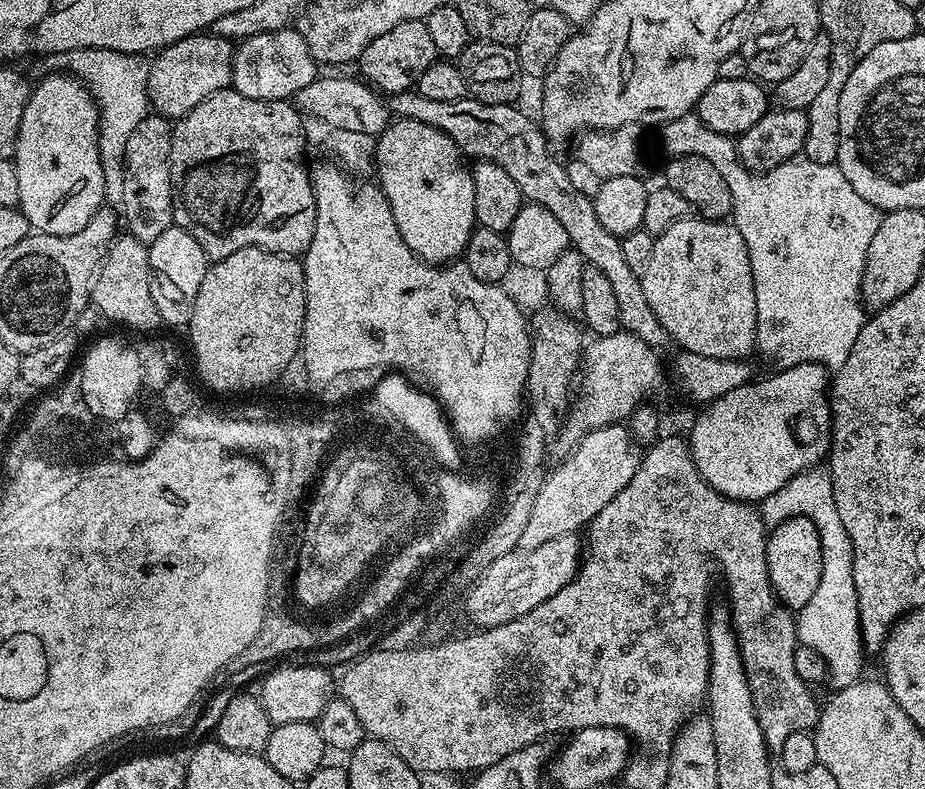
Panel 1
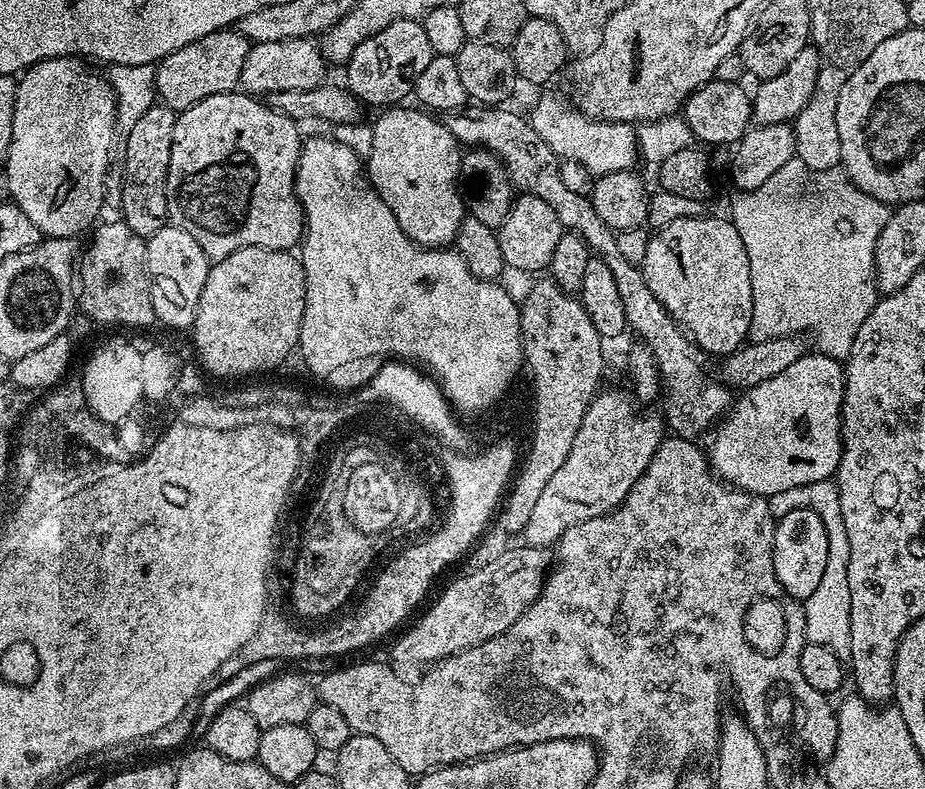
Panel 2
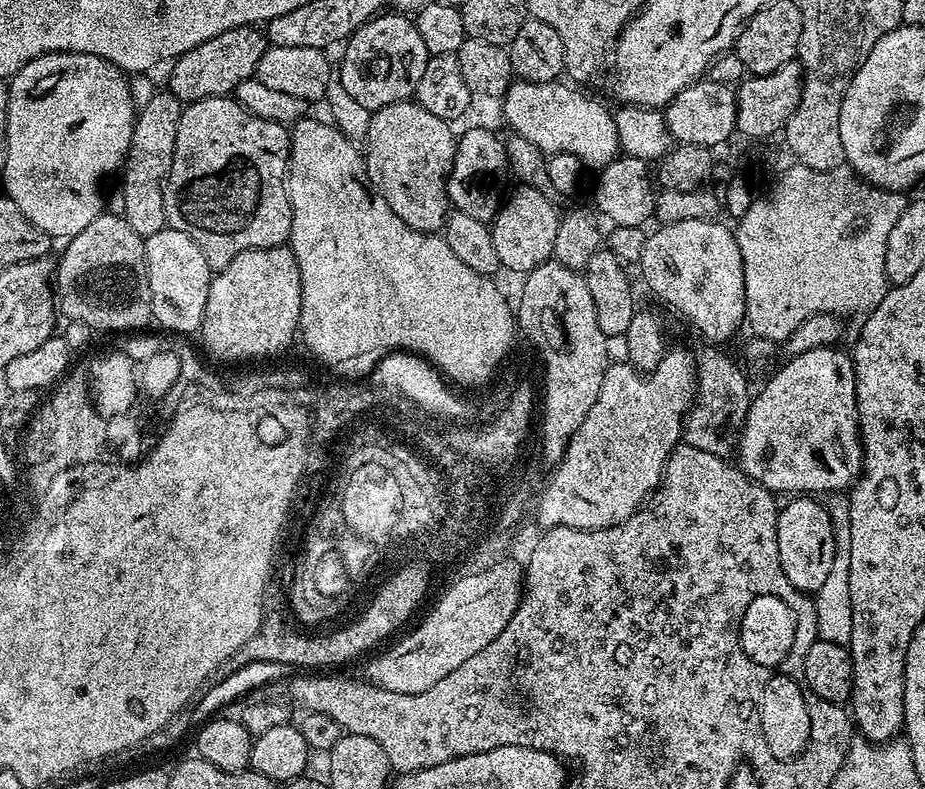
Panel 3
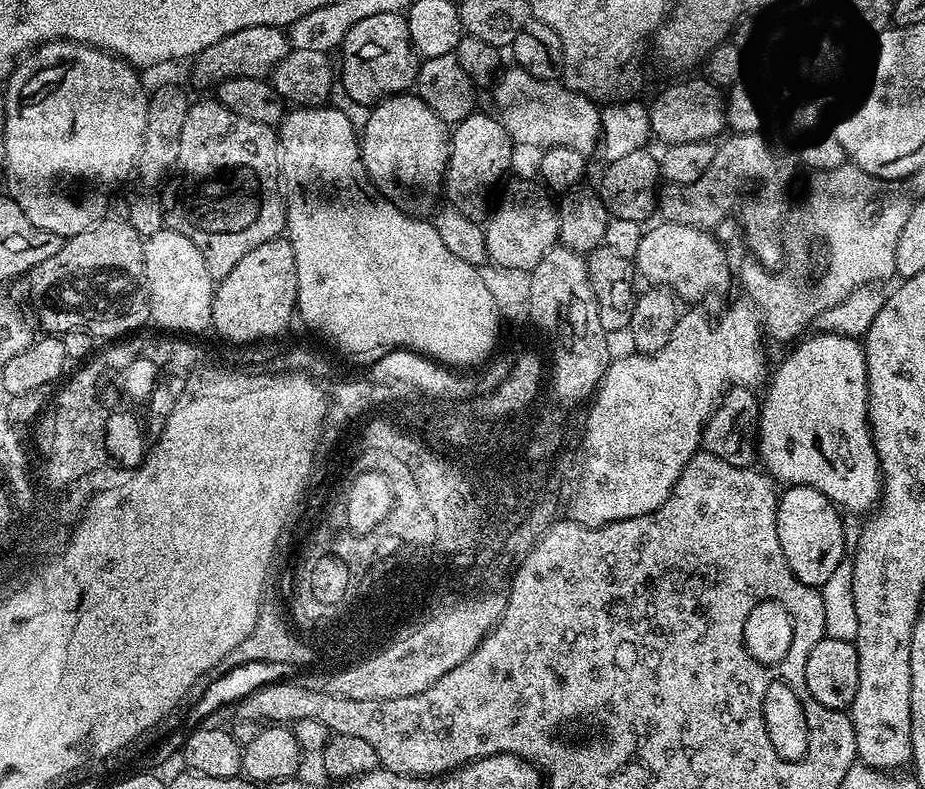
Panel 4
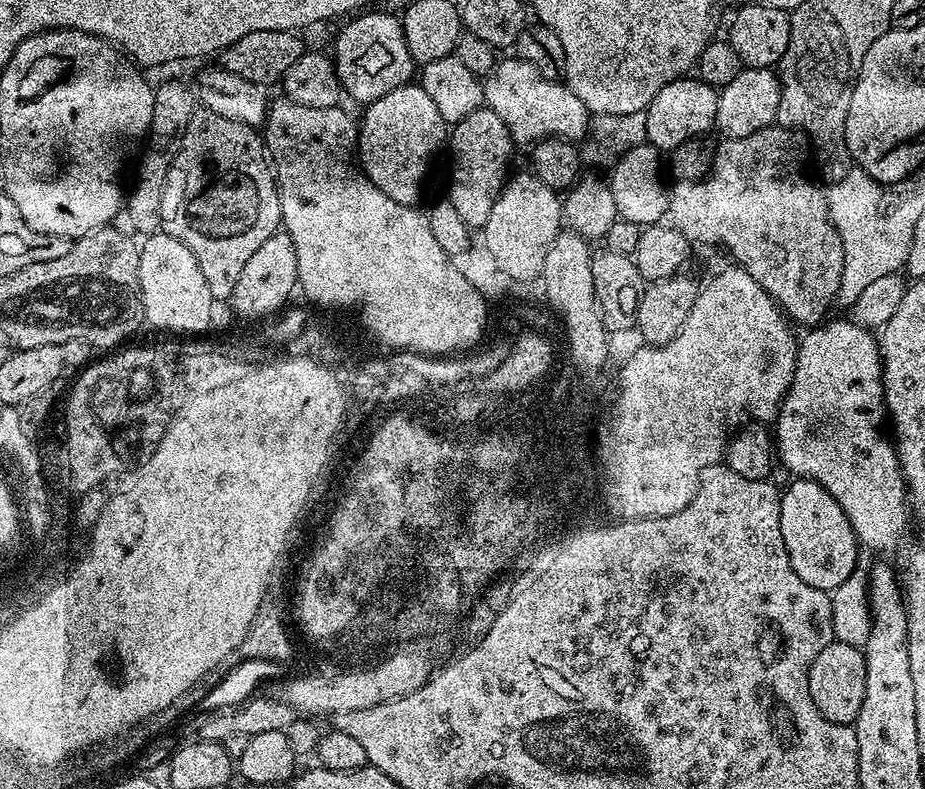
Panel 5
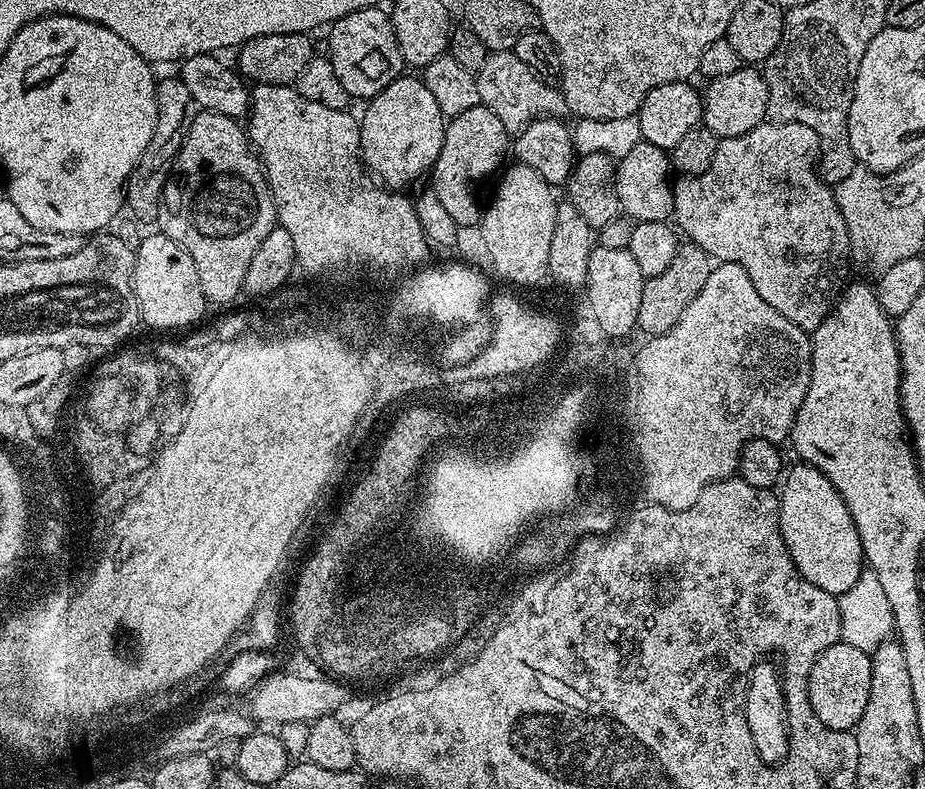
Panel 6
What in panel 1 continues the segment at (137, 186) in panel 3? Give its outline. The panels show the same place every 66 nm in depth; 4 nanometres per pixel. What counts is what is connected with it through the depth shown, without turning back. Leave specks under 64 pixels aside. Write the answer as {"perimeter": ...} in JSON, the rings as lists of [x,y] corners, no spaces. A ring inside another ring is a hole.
{"perimeter":[[[149,114],[142,118],[135,127],[134,132],[127,139],[124,172],[125,186],[122,191],[122,200],[119,207],[124,210],[122,212],[122,220],[128,223],[126,228],[127,235],[138,238],[138,242],[150,245],[154,242],[154,238],[159,238],[162,230],[173,227],[172,218],[172,183],[170,182],[170,146],[172,145],[172,129],[173,121],[166,116],[157,116]]]}

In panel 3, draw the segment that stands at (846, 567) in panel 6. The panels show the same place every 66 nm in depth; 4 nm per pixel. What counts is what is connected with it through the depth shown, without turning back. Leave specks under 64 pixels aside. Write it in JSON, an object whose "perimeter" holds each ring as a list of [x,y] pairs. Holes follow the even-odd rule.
{"perimeter":[[[800,494],[788,505],[781,507],[776,514],[778,530],[778,558],[782,562],[782,570],[786,578],[800,592],[815,594],[822,582],[830,574],[830,566],[834,562],[834,526],[830,522],[830,514],[823,503],[811,500],[811,495]]]}

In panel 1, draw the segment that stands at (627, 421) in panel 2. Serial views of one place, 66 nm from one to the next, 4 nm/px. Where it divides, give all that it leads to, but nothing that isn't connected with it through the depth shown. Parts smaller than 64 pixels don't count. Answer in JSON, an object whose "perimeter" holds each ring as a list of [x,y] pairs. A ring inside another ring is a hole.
{"perimeter":[[[623,423],[602,426],[598,430],[588,432],[577,442],[575,448],[556,469],[549,471],[544,478],[540,499],[536,503],[528,528],[524,532],[524,544],[533,548],[544,540],[560,532],[579,533],[581,529],[592,523],[592,519],[634,478],[634,470],[638,470],[642,452],[634,443],[633,436]]]}

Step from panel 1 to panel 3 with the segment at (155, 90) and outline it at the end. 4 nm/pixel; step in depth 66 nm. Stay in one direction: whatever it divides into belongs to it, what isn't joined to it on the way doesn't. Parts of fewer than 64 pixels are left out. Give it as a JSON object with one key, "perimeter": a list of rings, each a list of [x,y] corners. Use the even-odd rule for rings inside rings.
{"perimeter":[[[247,24],[226,30],[226,34],[218,34],[218,38],[210,38],[210,42],[202,42],[202,46],[194,46],[194,50],[186,50],[186,54],[171,61],[167,91],[174,93],[181,102],[235,93],[241,82],[255,77],[258,62],[269,47],[265,33],[259,27]]]}

